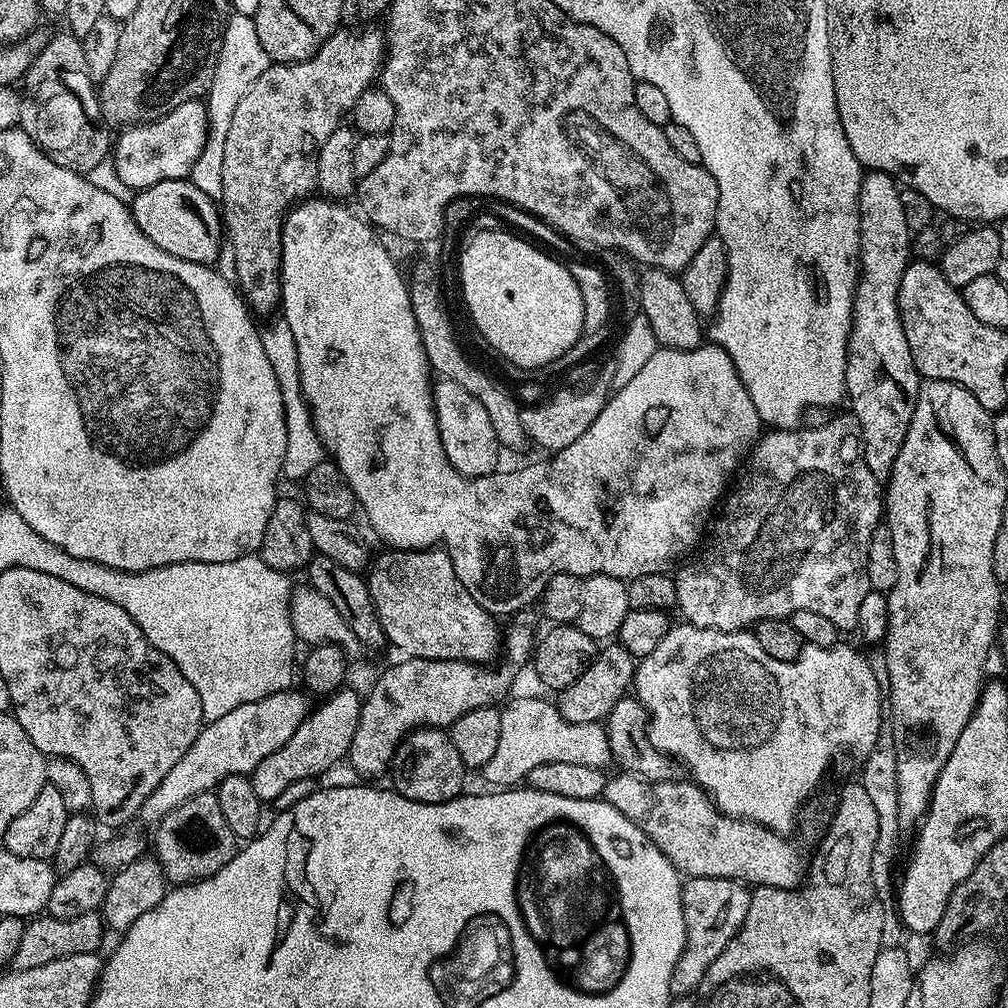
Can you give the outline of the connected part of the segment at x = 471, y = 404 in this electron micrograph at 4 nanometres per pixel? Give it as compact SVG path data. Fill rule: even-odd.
M443 378L435 381L432 390L432 409L436 411L436 421L438 422L438 434L442 438L442 450L446 450L446 458L466 477L491 476L497 471L500 460L502 446L494 432L494 425L490 422L490 414L486 412L486 406L466 390L466 386L458 386L458 382Z

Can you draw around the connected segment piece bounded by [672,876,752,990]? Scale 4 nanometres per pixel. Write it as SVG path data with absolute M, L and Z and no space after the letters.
M691 877L683 885L684 917L688 931L688 944L684 959L676 965L672 975L673 989L696 988L705 979L708 967L720 957L724 947L739 934L750 910L752 892L741 881L726 878Z

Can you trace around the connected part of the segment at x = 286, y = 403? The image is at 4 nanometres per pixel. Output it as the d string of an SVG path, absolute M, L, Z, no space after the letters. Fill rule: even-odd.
M282 318L277 324L272 324L262 332L266 358L270 358L270 366L274 366L274 378L278 382L278 390L284 407L284 421L286 422L286 458L282 469L285 477L296 482L303 481L304 477L318 466L322 459L322 445L320 436L316 433L316 423L312 420L312 411L308 408L308 401L304 398L304 391L300 385L300 367L296 357L296 343L294 334L290 334L290 326Z

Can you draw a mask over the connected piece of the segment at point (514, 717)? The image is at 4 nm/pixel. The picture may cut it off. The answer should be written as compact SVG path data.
M520 696L508 705L503 705L500 717L502 735L498 737L498 750L494 750L494 758L490 758L490 762L486 762L482 769L482 776L488 786L495 786L500 790L511 789L527 781L534 766L550 762L578 762L578 766L604 768L612 760L607 727L600 722L566 722L553 701L551 704L550 701L539 700L536 696Z

